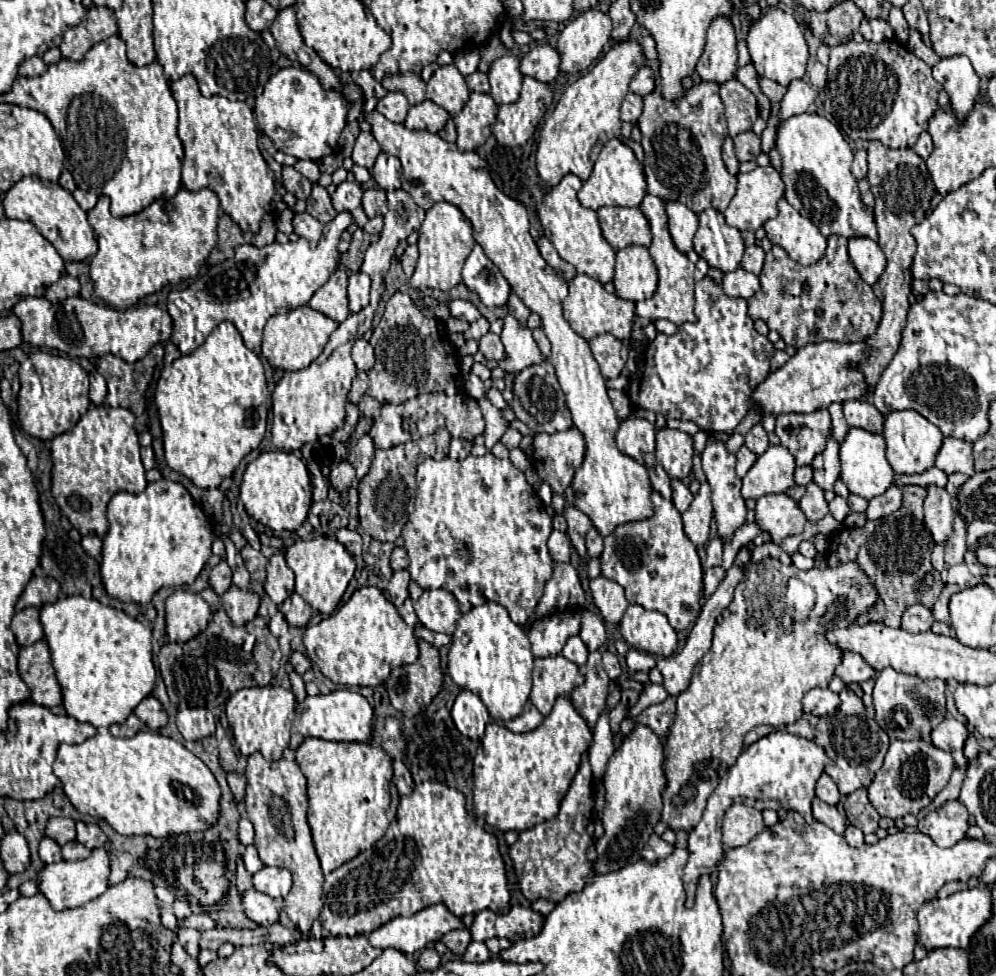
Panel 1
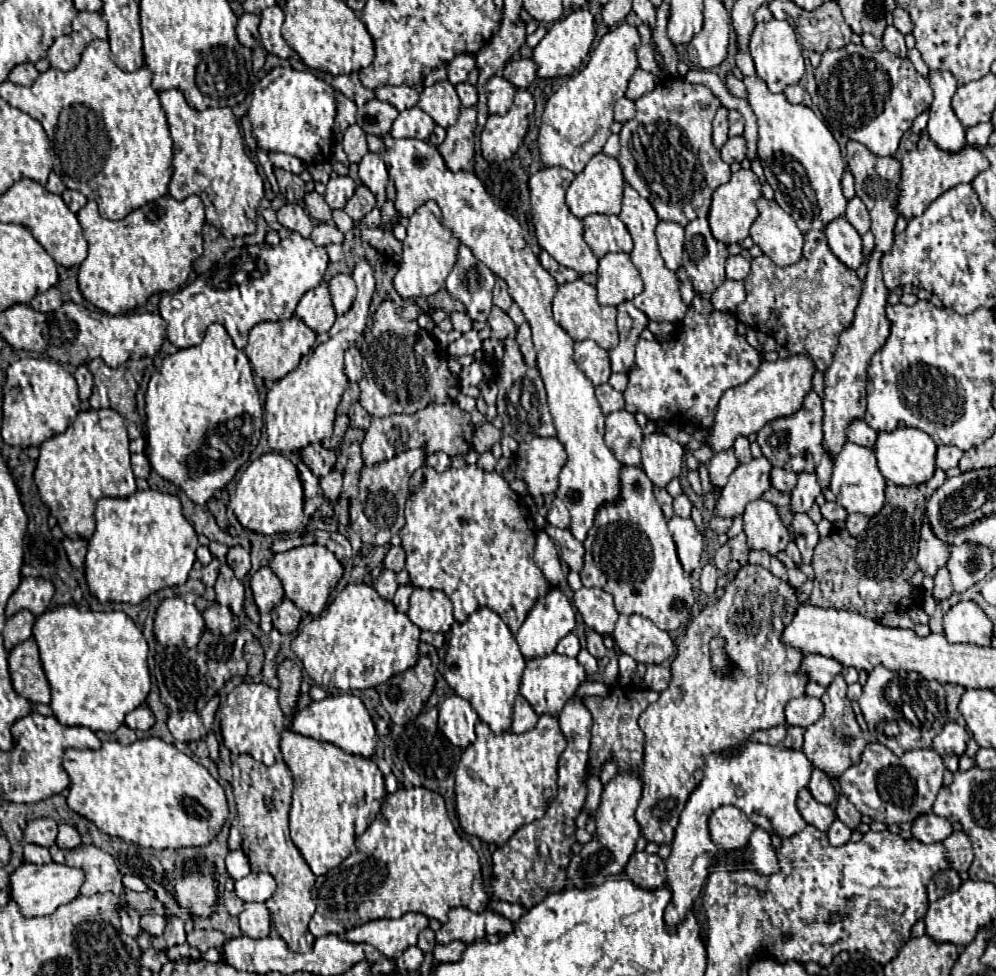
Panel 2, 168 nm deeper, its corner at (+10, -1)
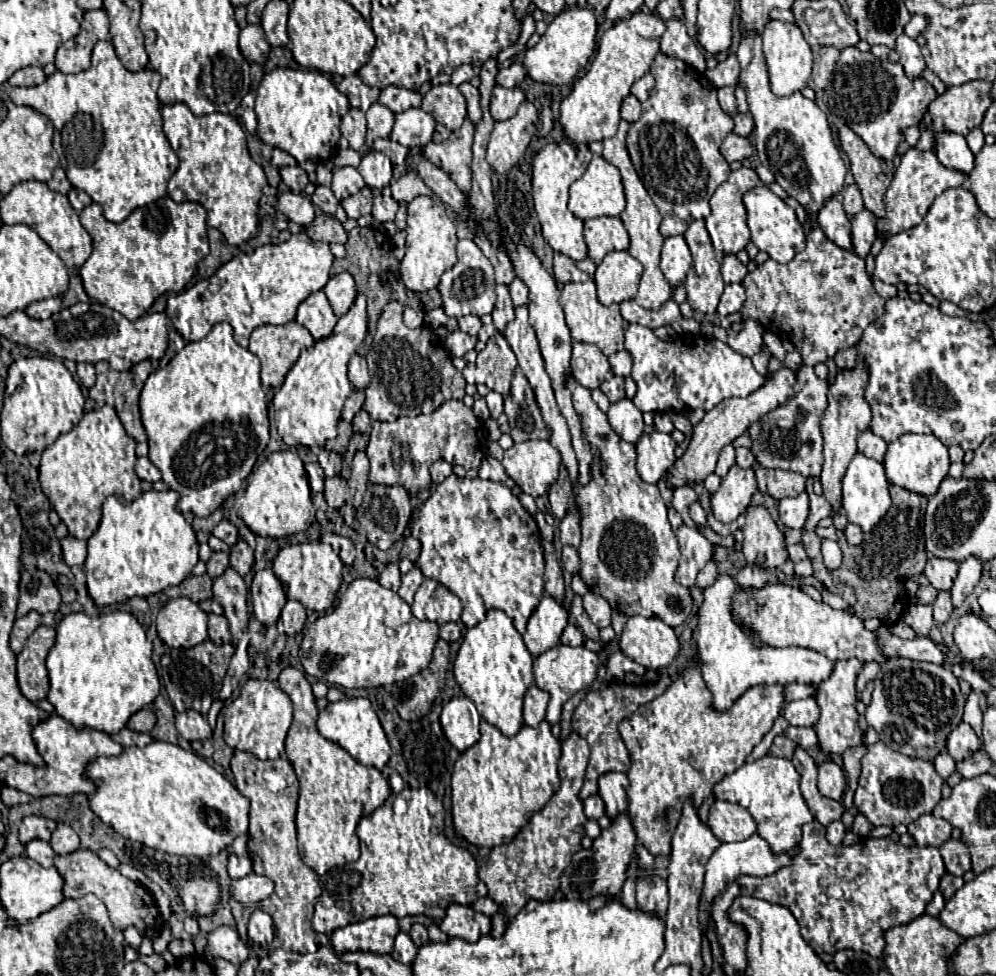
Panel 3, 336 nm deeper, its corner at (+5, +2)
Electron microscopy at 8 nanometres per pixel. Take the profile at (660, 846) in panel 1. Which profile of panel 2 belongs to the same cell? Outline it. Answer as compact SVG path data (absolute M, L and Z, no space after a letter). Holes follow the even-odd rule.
M646 851L634 853L624 869L628 879L640 887L640 889L660 889L664 887L666 873L664 873L664 861L658 855L648 855Z

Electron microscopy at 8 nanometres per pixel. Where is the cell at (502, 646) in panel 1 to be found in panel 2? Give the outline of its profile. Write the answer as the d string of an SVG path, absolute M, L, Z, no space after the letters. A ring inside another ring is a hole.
M478 609L466 623L456 623L451 627L448 653L444 659L444 679L456 695L470 701L472 709L494 735L508 731L512 725L512 709L520 689L522 671L524 657L520 647L508 625L498 617L498 613L492 613L492 609Z

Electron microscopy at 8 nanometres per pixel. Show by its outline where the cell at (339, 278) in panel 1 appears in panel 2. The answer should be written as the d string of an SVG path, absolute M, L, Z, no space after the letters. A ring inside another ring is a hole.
M320 283L316 289L308 291L294 313L298 319L302 319L316 335L326 333L334 321L336 321L336 313L330 301L330 293L328 293L328 285Z

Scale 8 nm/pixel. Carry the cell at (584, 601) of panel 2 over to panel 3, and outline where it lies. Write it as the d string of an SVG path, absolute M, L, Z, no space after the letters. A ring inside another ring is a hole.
M587 592L583 596L583 608L587 610L591 622L597 624L599 628L605 628L611 624L611 606L609 602L605 602L605 598L597 596L595 592Z

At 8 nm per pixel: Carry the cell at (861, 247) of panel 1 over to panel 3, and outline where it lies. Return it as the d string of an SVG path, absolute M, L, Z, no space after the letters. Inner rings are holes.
M831 198L819 212L817 222L825 236L835 242L837 246L845 250L853 250L853 240L851 240L851 220L845 214L841 202L837 198Z

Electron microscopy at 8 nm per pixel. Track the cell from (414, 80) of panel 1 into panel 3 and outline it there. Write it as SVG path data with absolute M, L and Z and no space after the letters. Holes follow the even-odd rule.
M387 86L381 90L379 102L391 108L393 112L403 112L409 108L421 106L421 94L417 90L405 90L399 86Z

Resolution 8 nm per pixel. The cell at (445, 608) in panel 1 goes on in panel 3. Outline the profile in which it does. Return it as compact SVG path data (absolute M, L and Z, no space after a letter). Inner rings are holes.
M427 578L415 592L411 610L419 620L447 624L459 620L463 606L461 600L455 594L451 594L441 582Z

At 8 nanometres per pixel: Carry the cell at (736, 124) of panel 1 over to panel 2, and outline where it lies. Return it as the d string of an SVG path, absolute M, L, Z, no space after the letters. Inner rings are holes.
M730 111L730 131L728 135L742 135L744 131L744 117L738 111Z

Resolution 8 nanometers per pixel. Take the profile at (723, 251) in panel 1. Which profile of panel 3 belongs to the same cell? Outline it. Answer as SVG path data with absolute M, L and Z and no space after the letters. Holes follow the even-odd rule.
M705 220L691 222L683 236L693 256L693 266L685 280L687 300L691 302L693 310L699 310L703 314L715 312L725 288L725 282L721 278L723 252L713 248Z

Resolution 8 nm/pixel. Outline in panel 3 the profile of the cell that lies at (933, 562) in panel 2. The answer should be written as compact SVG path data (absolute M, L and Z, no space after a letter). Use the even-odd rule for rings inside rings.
M929 558L925 564L925 576L937 590L951 590L959 564L949 558Z

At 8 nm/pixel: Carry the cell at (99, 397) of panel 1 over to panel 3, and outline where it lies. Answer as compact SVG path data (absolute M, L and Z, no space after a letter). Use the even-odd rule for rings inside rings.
M77 364L77 376L81 380L81 386L91 388L95 384L95 368L93 368L93 364Z

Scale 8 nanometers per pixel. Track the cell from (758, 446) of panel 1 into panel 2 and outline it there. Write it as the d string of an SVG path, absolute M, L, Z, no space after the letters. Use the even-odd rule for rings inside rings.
M738 437L736 443L734 443L734 453L736 453L736 459L740 463L748 463L752 461L752 455L750 455L750 441L746 437Z

